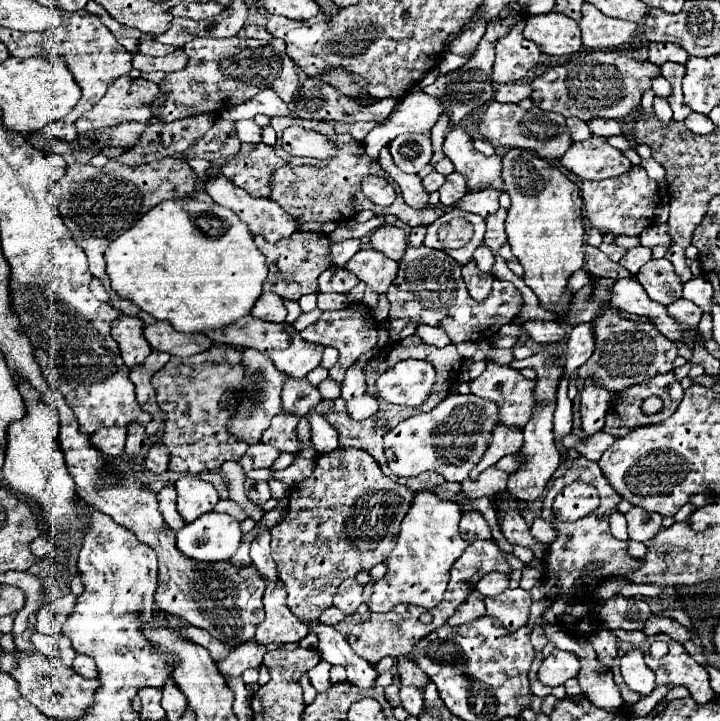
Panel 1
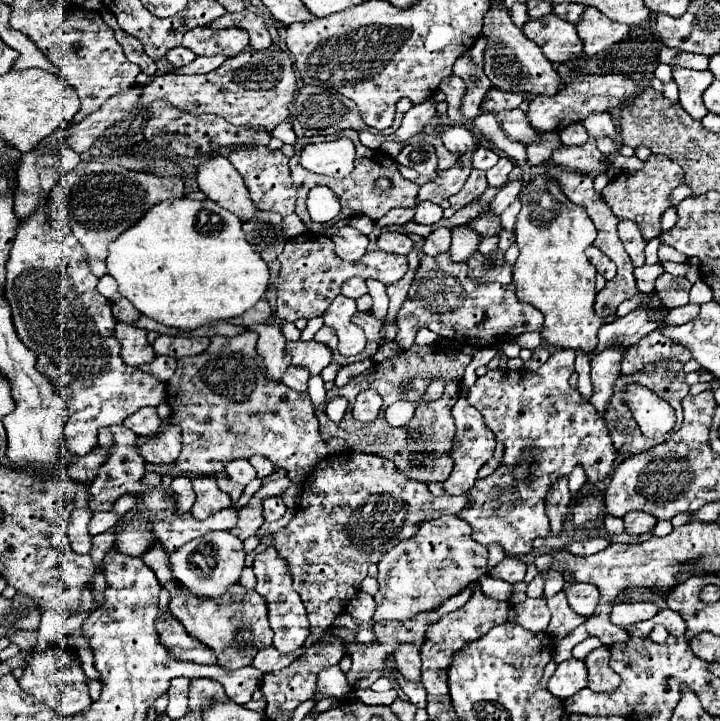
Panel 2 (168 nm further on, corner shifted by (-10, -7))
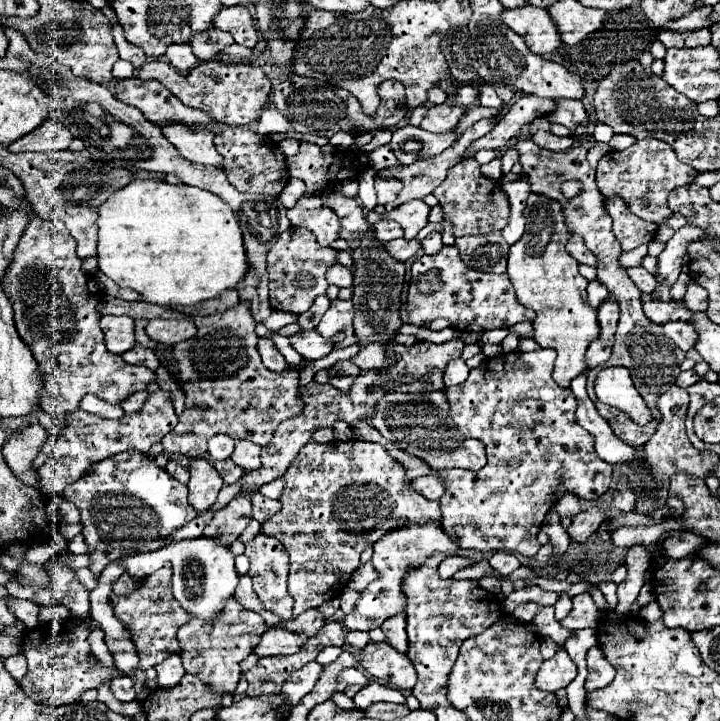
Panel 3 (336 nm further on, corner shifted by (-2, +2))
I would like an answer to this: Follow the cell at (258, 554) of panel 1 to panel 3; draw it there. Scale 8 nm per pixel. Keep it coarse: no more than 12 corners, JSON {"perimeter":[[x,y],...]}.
{"perimeter":[[216,435],[208,443],[212,461],[226,461],[234,451],[228,435]]}

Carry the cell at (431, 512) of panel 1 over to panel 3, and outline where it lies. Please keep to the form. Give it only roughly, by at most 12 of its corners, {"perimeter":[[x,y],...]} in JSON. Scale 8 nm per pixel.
{"perimeter":[[408,523],[374,543],[378,577],[346,615],[370,631],[406,611],[402,583],[432,555],[458,555],[440,523]]}

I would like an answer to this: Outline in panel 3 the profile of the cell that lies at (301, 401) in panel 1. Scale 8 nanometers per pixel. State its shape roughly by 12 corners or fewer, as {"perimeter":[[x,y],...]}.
{"perimeter":[[270,339],[258,341],[262,363],[280,373],[288,367]]}

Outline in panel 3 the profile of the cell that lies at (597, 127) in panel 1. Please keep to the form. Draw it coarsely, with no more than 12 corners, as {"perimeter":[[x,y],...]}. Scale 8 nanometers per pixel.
{"perimeter":[[558,99],[548,121],[566,125],[574,135],[590,125],[582,101]]}

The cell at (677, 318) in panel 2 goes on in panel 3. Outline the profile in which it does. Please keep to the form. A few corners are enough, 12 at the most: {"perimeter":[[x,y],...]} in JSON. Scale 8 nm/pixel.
{"perimeter":[[684,301],[644,303],[652,323],[690,321]]}

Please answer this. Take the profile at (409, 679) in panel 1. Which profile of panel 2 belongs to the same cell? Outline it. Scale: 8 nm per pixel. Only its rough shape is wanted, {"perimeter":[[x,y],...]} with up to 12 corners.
{"perimeter":[[410,644],[394,652],[406,680],[420,680],[420,650]]}

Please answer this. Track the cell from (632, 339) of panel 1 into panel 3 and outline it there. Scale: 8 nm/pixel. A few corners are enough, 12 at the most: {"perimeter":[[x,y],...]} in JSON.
{"perimeter":[[684,321],[664,325],[664,335],[684,353],[694,345],[694,327]]}

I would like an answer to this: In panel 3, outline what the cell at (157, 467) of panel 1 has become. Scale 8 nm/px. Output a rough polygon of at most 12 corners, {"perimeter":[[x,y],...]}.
{"perimeter":[[170,393],[138,415],[70,415],[40,469],[42,491],[60,495],[88,465],[128,449],[148,453],[178,415]]}

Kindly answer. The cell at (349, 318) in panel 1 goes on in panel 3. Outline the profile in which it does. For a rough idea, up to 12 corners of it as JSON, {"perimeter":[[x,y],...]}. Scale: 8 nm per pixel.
{"perimeter":[[334,299],[316,331],[324,339],[348,337],[356,307]]}

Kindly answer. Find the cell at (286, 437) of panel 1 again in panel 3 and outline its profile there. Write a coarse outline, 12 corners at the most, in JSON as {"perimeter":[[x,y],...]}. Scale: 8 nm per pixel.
{"perimeter":[[248,303],[196,317],[172,349],[186,409],[164,453],[212,435],[268,445],[302,413],[298,371],[268,371]]}

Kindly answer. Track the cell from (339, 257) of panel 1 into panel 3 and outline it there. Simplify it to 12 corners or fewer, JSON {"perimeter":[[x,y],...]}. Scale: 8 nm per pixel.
{"perimeter":[[322,197],[298,199],[294,227],[324,247],[340,239],[340,221]]}

